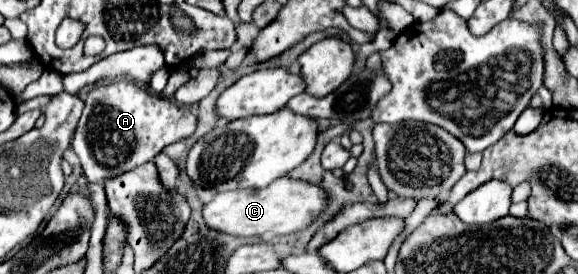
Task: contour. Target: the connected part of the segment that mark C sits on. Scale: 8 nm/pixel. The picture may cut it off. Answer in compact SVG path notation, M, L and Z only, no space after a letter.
M283 176L263 190L235 190L231 194L217 194L209 204L203 206L203 220L211 230L241 238L263 236L265 232L289 234L305 230L325 208L325 204L327 196L321 188Z

